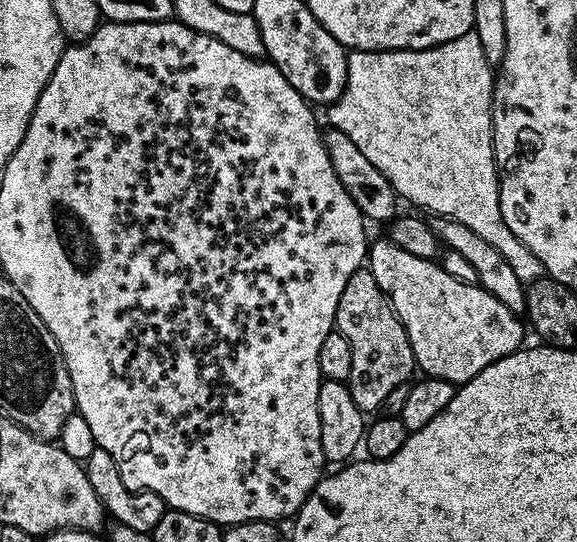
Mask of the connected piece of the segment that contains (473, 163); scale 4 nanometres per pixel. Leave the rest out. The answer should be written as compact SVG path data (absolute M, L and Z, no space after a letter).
M474 31L465 32L460 38L456 38L452 42L437 44L434 48L425 48L419 52L412 50L396 50L395 52L351 51L347 55L346 61L348 62L348 78L340 98L335 104L329 105L329 127L348 134L348 138L352 138L353 144L366 155L368 162L372 162L372 166L376 166L376 170L380 170L380 174L384 174L384 178L388 178L388 182L394 187L394 191L405 203L407 200L408 203L415 204L418 208L427 208L427 213L435 216L446 216L449 220L456 222L464 222L464 226L468 226L468 230L480 234L480 238L484 238L484 242L496 246L496 250L500 250L500 254L504 254L504 258L508 258L512 270L516 270L516 278L520 278L523 284L529 286L532 281L543 279L544 269L540 258L536 258L536 254L532 254L532 250L528 250L528 246L524 246L524 242L520 242L520 238L516 238L516 234L512 234L512 230L508 230L508 226L500 214L498 167L494 164L494 82L496 72L488 62L488 58L484 58L484 49L480 46L480 38L476 38Z

